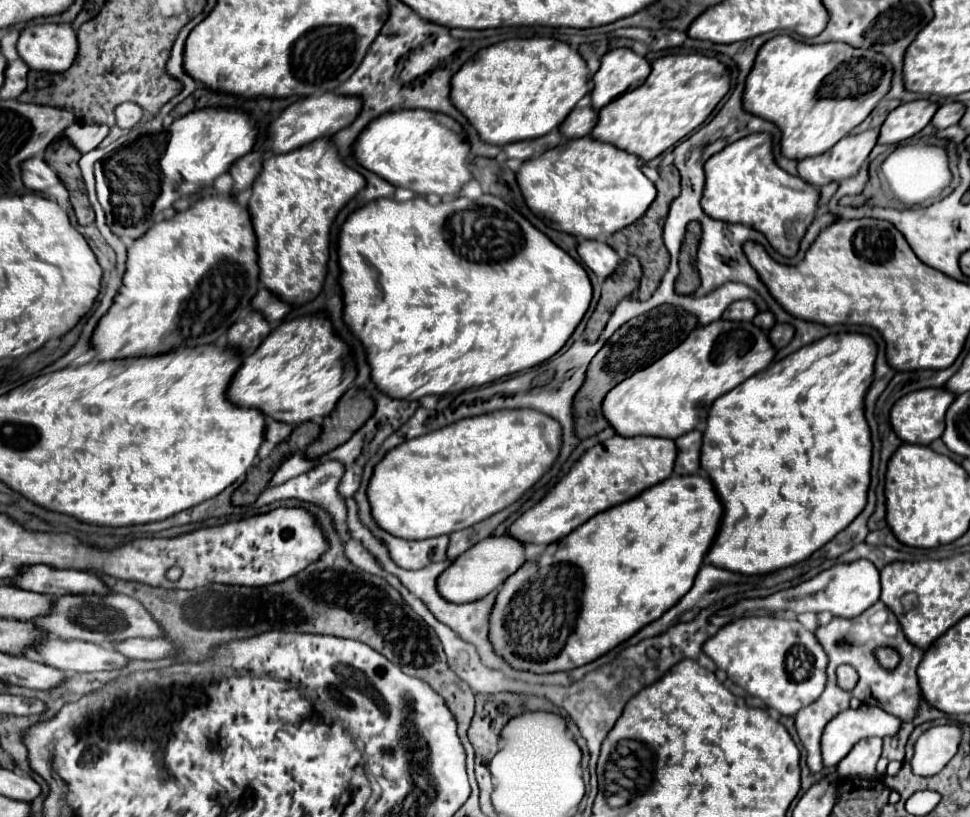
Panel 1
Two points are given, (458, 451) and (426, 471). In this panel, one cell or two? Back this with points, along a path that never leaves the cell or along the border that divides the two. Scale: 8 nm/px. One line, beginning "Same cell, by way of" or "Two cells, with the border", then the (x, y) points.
Same cell, by way of (443, 466)

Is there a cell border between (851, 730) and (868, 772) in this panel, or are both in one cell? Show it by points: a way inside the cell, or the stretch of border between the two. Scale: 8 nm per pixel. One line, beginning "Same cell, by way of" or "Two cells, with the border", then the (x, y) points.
Two cells, with the border (837, 766), (859, 741), (870, 737), (884, 739)

